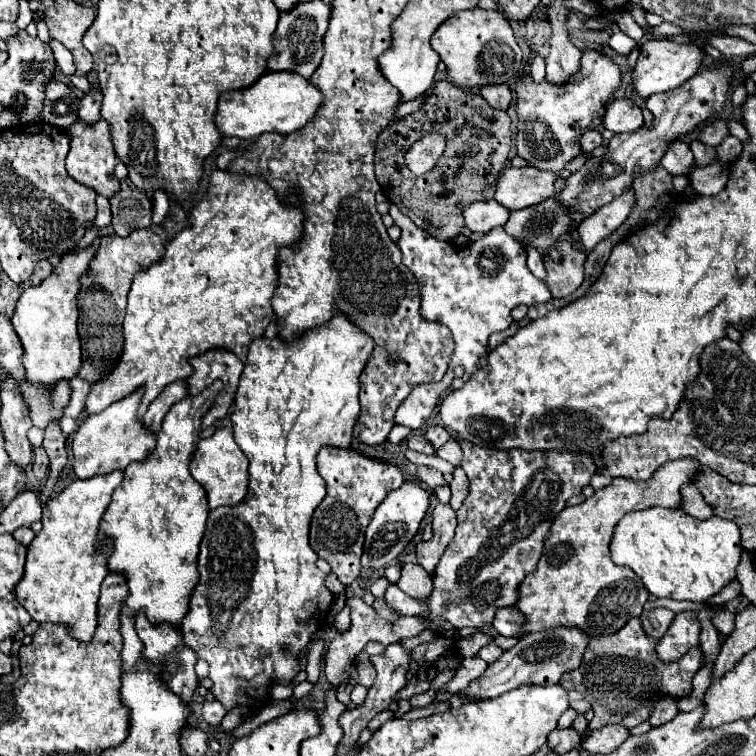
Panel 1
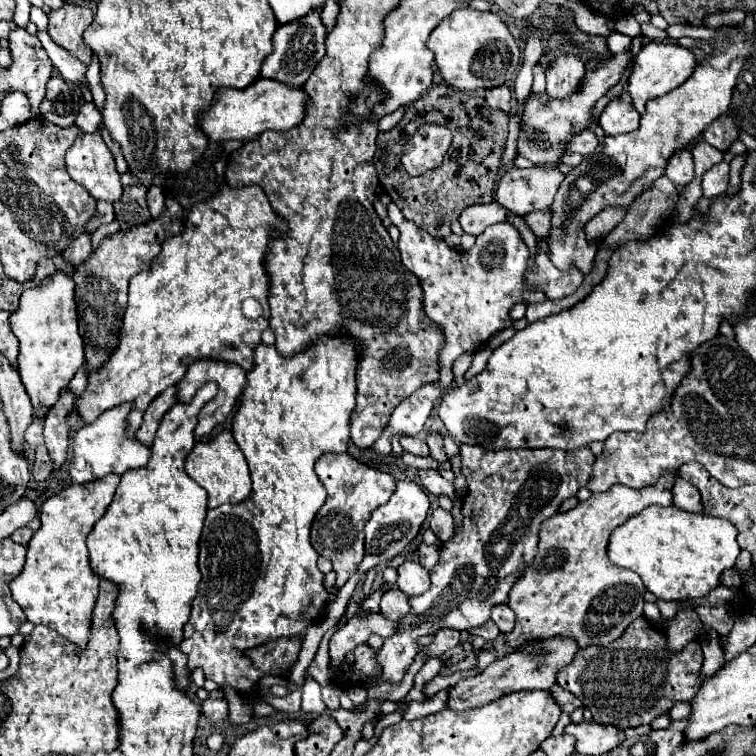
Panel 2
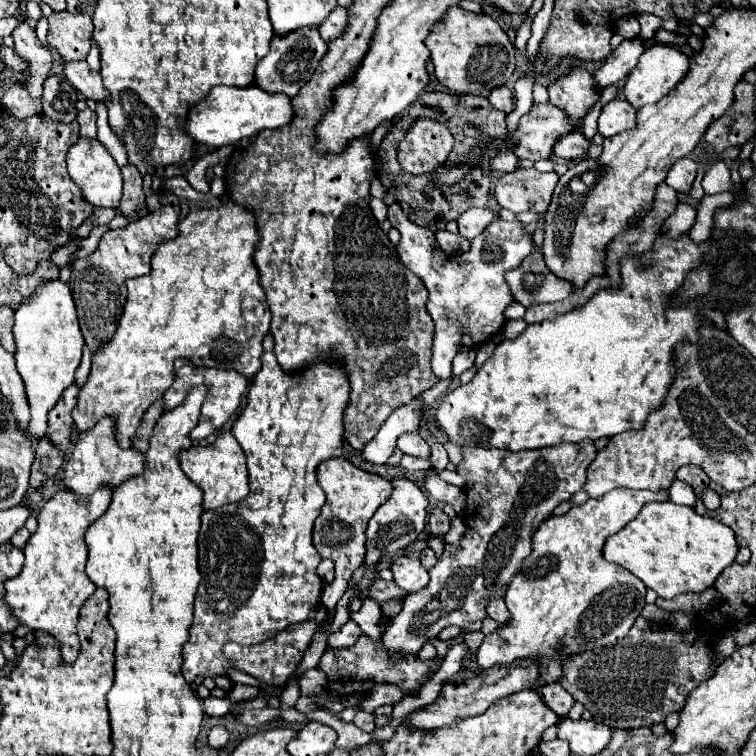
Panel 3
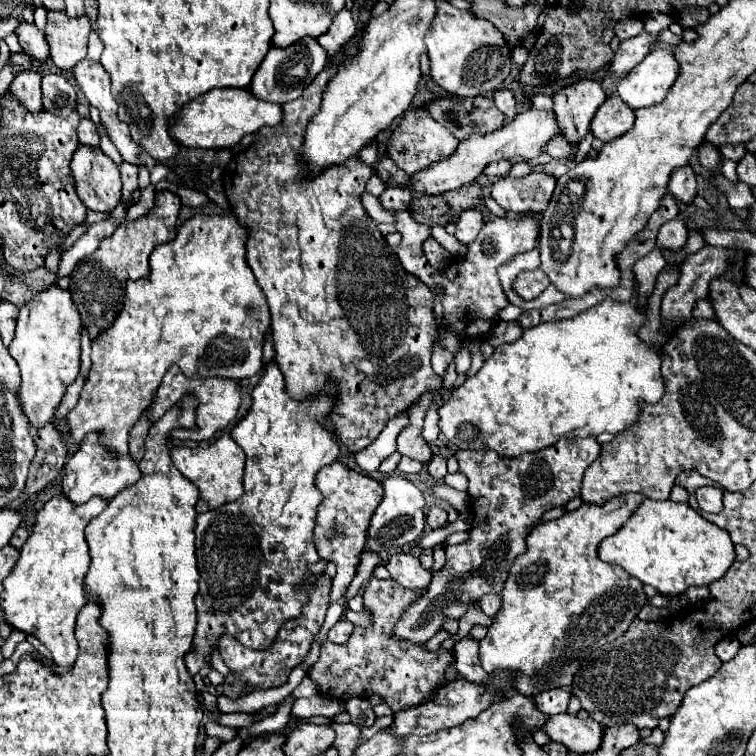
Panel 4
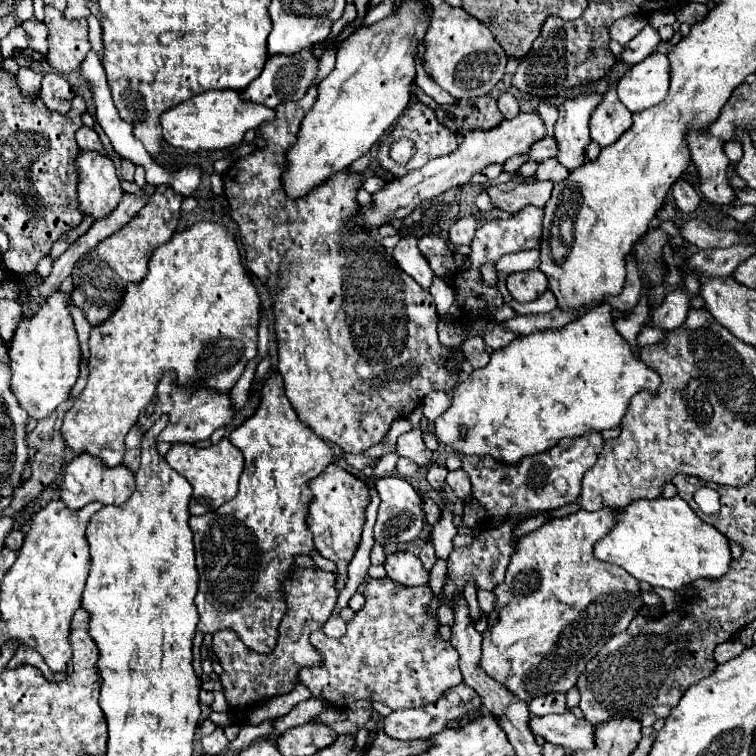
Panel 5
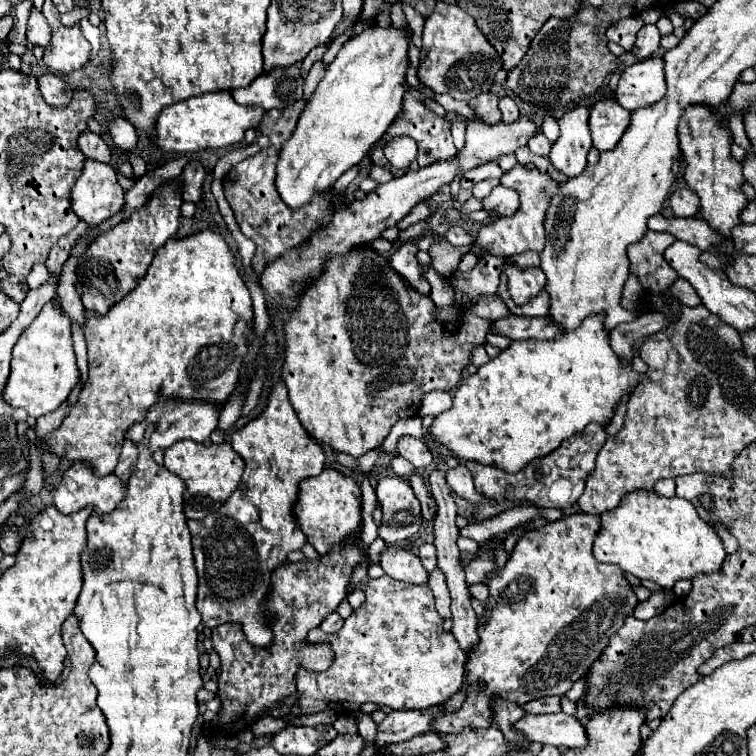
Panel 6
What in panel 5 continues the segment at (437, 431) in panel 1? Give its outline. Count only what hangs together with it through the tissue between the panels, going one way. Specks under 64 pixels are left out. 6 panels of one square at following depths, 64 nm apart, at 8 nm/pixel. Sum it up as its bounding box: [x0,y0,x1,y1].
[426,462,448,494]

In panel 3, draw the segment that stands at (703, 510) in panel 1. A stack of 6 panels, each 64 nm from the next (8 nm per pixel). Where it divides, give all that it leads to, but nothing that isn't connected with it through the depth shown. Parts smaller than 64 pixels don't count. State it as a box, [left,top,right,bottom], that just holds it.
[670,480,696,506]

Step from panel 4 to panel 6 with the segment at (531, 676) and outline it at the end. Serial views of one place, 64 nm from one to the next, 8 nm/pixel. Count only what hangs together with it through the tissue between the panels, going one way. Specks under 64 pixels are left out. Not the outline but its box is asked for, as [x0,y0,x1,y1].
[432,514,638,734]

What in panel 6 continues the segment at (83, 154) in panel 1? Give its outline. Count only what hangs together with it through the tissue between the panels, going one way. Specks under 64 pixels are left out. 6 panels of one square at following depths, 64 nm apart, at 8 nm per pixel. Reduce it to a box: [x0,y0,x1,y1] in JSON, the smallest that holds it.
[70,160,124,226]

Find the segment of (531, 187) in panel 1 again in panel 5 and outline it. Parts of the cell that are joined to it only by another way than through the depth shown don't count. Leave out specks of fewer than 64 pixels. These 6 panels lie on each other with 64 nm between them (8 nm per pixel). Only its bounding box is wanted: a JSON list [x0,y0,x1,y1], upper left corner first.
[488,180,554,214]

